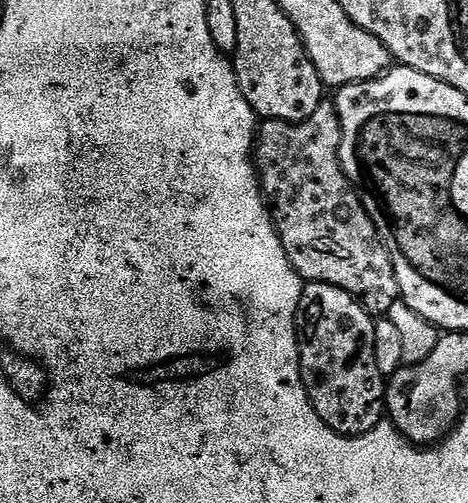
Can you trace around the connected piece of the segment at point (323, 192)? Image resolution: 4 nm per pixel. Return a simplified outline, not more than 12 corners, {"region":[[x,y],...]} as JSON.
{"region":[[340,116],[265,119],[254,161],[306,282],[372,316],[392,256],[340,164]]}

